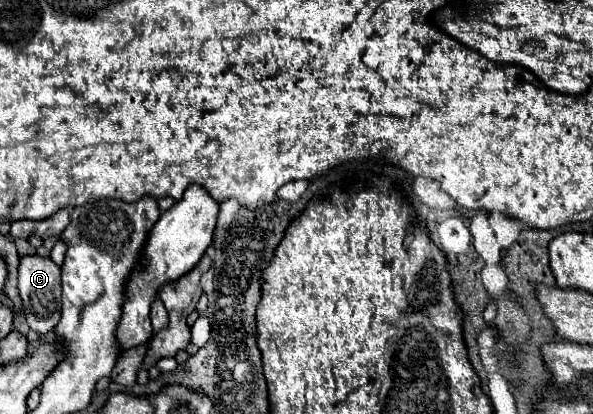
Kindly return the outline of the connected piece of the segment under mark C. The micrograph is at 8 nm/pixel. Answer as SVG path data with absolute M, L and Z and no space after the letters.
M37 254L21 256L19 264L19 294L23 300L25 316L31 328L39 334L51 332L61 318L61 268L51 260Z

